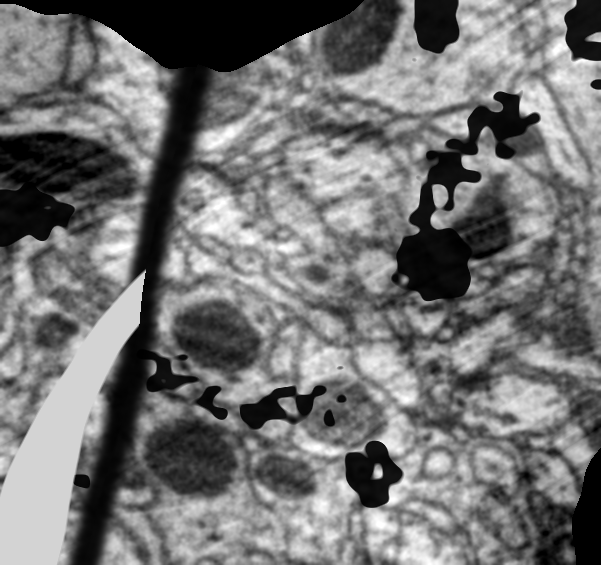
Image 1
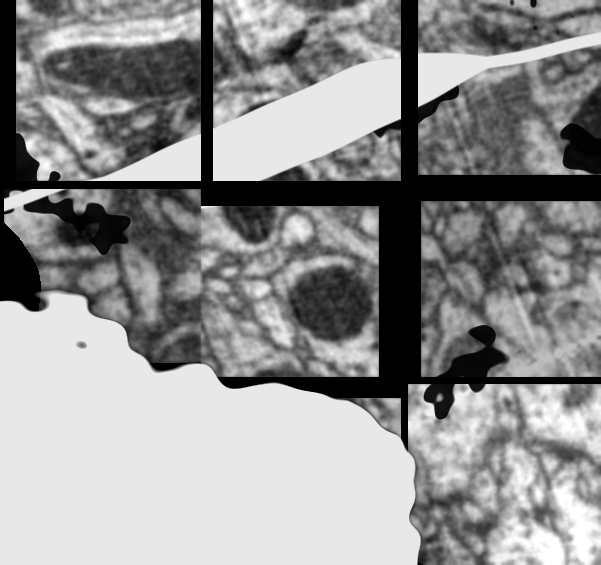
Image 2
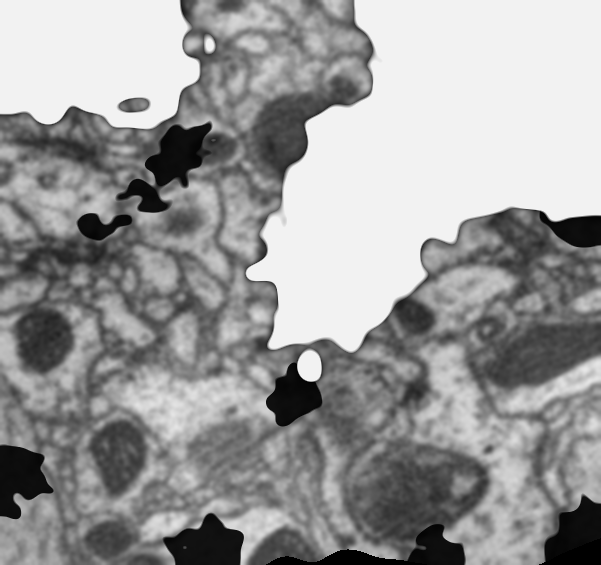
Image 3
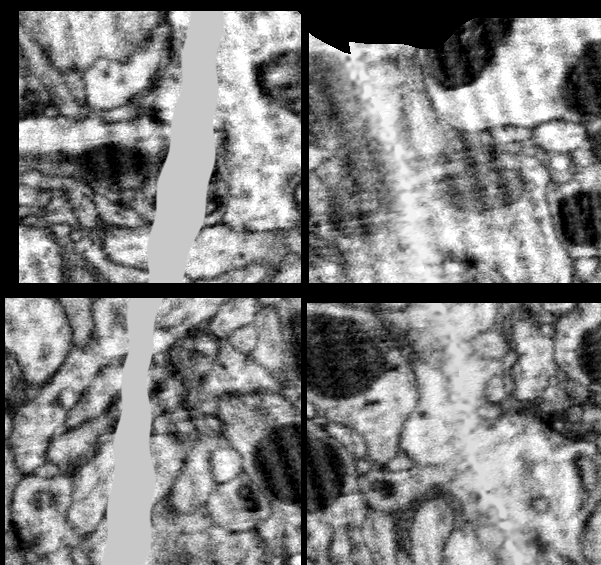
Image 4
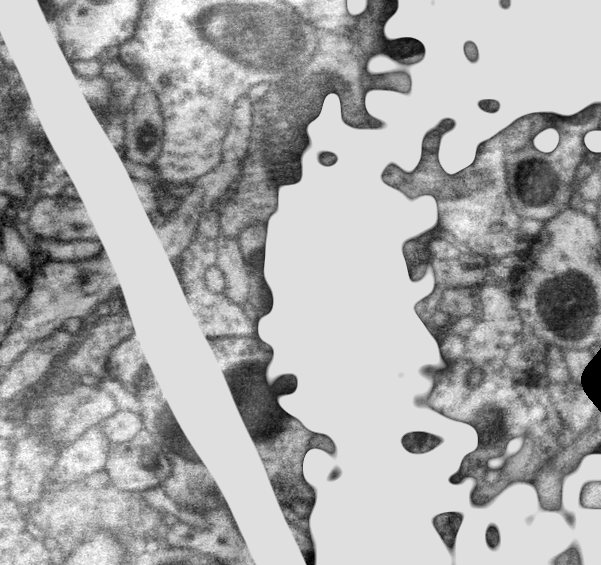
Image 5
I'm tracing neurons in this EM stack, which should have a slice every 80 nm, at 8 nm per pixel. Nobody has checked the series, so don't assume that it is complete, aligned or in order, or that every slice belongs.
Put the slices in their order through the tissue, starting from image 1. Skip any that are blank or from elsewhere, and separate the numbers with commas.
1, 2, 3, 4, 5

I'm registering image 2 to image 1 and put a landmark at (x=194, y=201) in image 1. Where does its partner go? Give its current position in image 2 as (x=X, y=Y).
(x=359, y=151)

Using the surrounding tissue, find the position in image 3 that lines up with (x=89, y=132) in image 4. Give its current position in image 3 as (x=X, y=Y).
(x=585, y=373)

